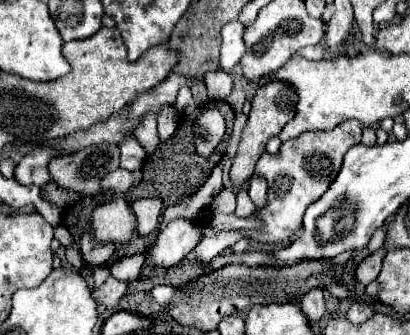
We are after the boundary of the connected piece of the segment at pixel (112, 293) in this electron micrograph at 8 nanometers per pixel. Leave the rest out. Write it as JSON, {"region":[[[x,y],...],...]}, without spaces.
{"region":[[[111,276],[99,290],[93,290],[93,298],[95,298],[97,302],[103,302],[103,304],[111,310],[111,308],[117,306],[117,302],[119,302],[119,298],[125,294],[127,286],[129,286],[129,282],[117,280],[117,278]]]}

